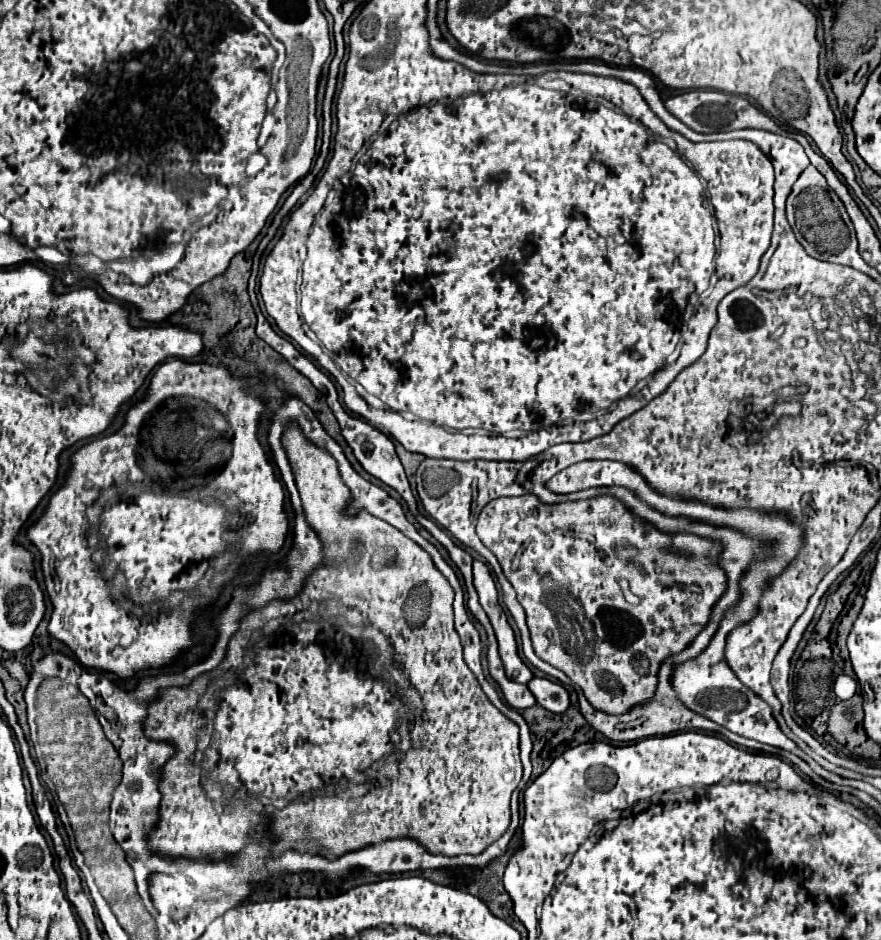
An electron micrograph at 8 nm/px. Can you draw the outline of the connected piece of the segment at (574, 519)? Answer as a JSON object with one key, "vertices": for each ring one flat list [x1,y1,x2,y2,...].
{"vertices":[[524,494,520,498,496,498,480,512,476,532,478,532,480,540,486,544,486,548,490,548,490,552,498,558,498,562,504,570,504,576,508,578,508,582,514,586,514,590,518,594,518,602,522,604,522,608,526,612,526,622,530,628,534,652,544,662,562,670,574,684,578,684,584,690,590,704,602,712,622,714,622,712,626,712,626,708,630,708,630,704,648,700,656,688,656,670,658,670,660,662,666,656,680,652,694,640,694,636,708,622,712,604,726,590,726,574,716,566,718,544,714,544,712,540,706,540,706,538,692,536,692,534,672,534,672,536,662,534,656,528,652,528,652,526,644,524,642,520,638,520,636,516,632,516,612,496,598,496,598,498,590,498,590,500,564,502,564,504,554,504,554,506,540,504,538,498,530,496,530,494]]}

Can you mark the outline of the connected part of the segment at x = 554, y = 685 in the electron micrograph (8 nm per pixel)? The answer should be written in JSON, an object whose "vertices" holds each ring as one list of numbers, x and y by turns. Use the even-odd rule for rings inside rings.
{"vertices":[[532,678,528,688,534,694,536,702,554,714,566,712,570,706,570,696,568,696,566,688,558,682,552,682,546,678]]}

